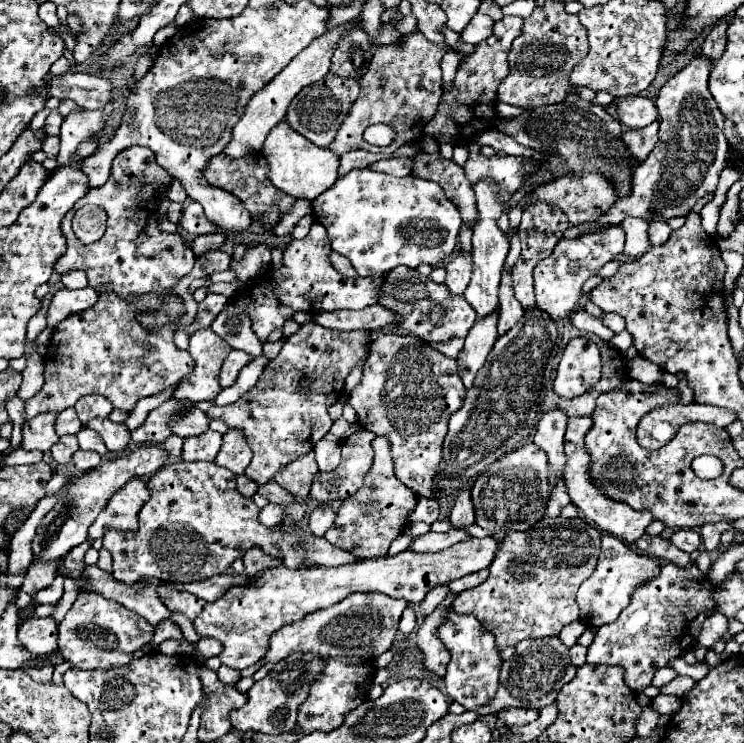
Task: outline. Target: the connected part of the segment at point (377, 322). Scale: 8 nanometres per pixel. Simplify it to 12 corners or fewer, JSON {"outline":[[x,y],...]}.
{"outline":[[392,310],[318,312],[314,322],[332,330],[378,330],[396,322]]}

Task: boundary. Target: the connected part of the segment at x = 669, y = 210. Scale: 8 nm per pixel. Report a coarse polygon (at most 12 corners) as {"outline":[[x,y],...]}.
{"outline":[[696,56],[660,88],[660,140],[630,196],[628,216],[666,222],[716,190],[728,142]]}

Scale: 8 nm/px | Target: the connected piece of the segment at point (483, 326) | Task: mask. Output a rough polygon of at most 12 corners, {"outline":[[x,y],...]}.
{"outline":[[498,310],[476,320],[458,356],[466,388],[498,338]]}

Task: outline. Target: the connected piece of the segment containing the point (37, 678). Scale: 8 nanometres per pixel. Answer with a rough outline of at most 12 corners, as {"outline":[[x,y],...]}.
{"outline":[[54,667],[24,668],[34,682],[48,684],[52,680]]}

